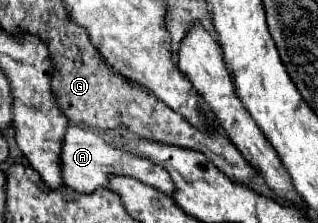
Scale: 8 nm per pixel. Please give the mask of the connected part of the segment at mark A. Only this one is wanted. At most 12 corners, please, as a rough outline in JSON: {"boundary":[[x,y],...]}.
{"boundary":[[70,125],[60,153],[64,187],[92,193],[128,175],[166,195],[166,169]]}

